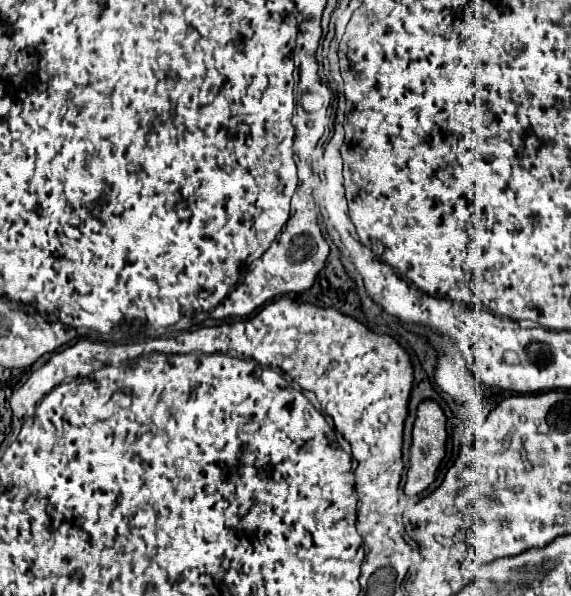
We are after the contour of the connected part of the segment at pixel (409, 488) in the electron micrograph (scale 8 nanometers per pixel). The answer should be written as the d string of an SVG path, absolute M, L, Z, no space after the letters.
M424 401L418 407L414 429L412 429L412 447L410 447L410 467L406 473L406 495L420 495L426 491L434 479L436 471L440 467L440 461L444 457L444 445L446 445L446 417L436 401Z

